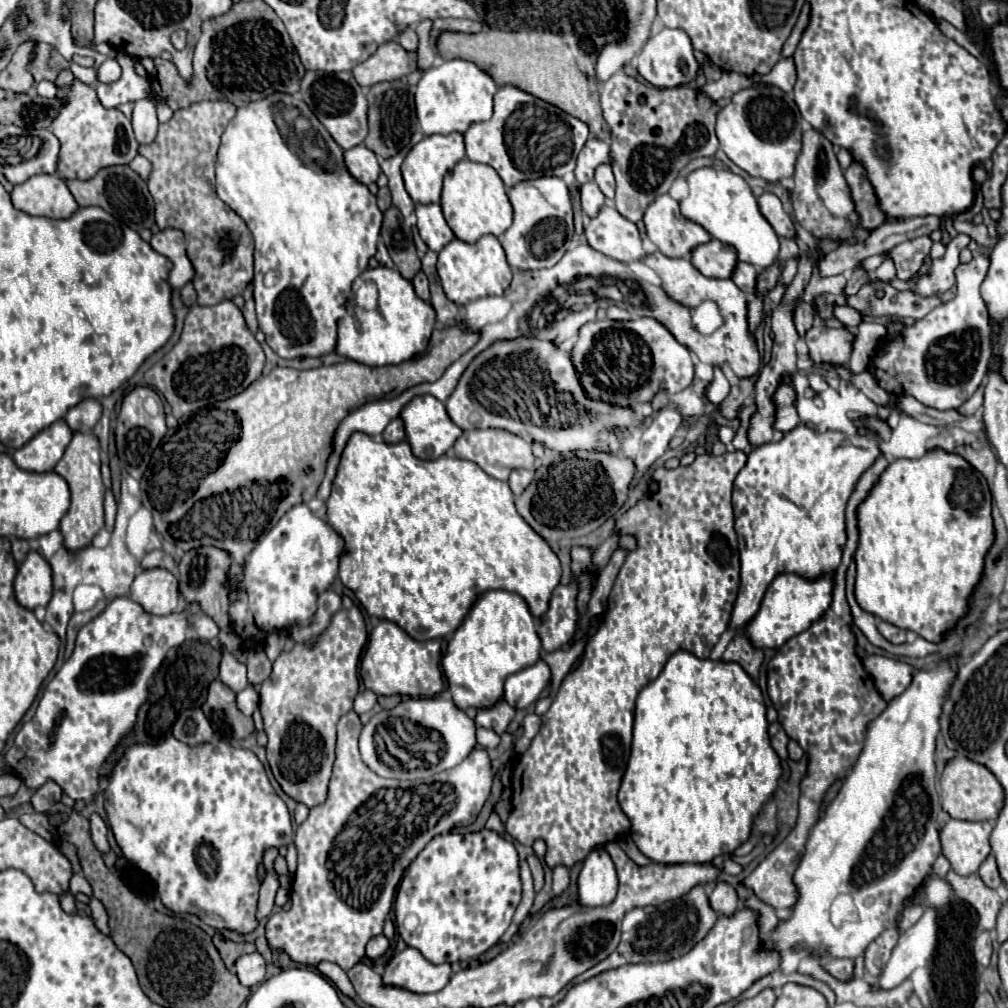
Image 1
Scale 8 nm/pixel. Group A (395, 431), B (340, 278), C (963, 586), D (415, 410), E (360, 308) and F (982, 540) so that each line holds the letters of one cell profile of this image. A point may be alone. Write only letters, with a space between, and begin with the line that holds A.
A
B
C F
D
E

